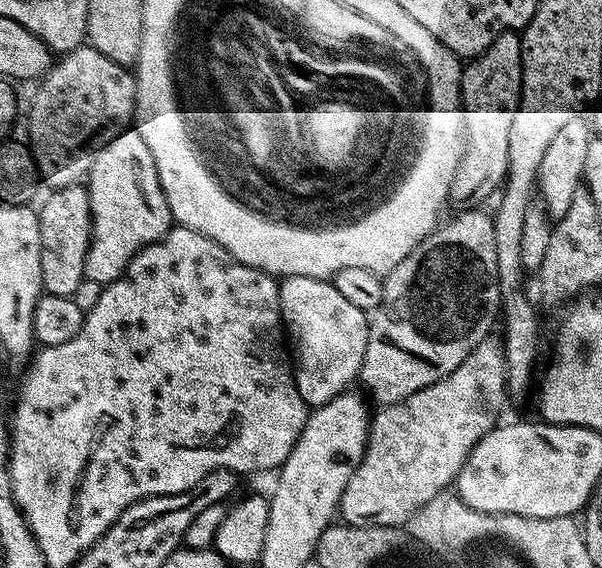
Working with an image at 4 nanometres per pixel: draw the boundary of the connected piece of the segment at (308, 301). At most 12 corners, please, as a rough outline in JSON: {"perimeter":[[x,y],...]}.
{"perimeter":[[331,281],[280,282],[280,321],[309,408],[345,393],[369,315]]}

